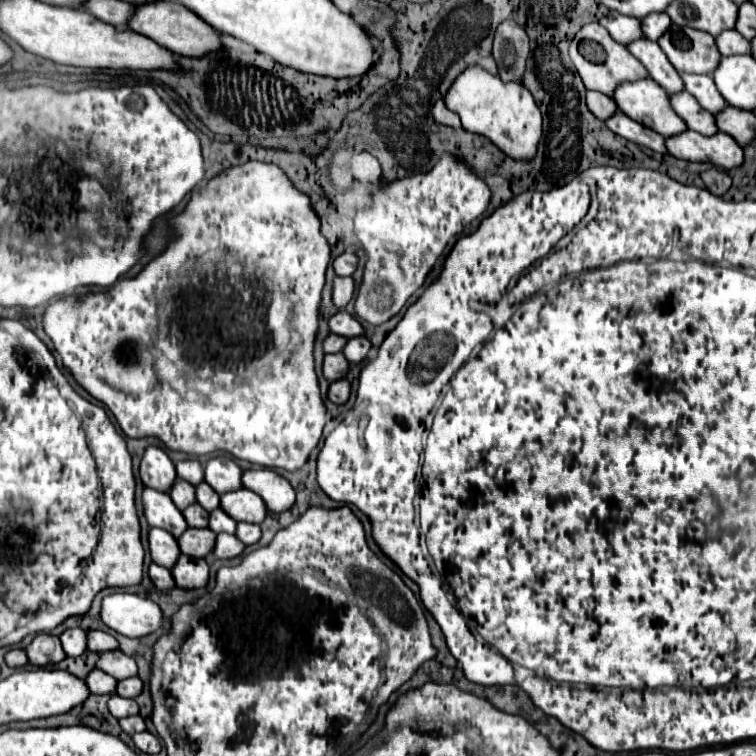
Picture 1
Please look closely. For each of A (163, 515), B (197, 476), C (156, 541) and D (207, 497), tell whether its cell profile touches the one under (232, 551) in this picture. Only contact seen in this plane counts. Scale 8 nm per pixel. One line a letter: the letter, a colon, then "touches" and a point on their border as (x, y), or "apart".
A: apart
B: apart
C: apart
D: apart

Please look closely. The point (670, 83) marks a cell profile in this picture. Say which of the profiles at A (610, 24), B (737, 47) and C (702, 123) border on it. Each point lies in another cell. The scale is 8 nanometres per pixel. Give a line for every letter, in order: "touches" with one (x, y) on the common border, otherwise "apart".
A: touches (635, 40)
B: apart
C: touches (676, 93)

